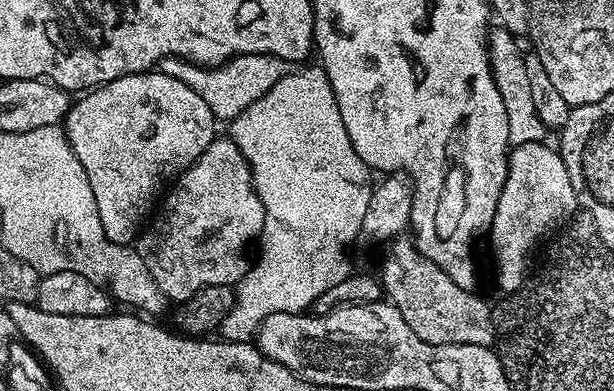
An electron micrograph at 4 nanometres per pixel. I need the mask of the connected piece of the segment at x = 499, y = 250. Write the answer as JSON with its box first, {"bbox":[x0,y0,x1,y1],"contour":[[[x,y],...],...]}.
{"bbox":[488,142,580,294],"contour":[[[528,142],[524,146],[513,146],[506,161],[504,190],[488,233],[490,248],[494,251],[494,276],[506,294],[517,292],[526,283],[526,259],[530,251],[550,231],[561,229],[580,208],[561,151],[548,145],[546,142]]]}

